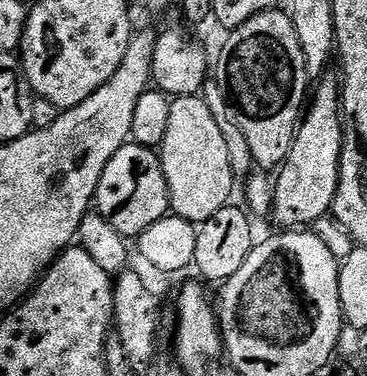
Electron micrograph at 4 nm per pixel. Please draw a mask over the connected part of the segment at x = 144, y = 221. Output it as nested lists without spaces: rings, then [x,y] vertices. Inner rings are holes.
[[[132,141],[125,144],[107,161],[103,177],[99,177],[96,214],[102,215],[120,235],[136,237],[142,235],[155,221],[170,214],[169,186],[163,173],[161,156],[154,148],[141,147]]]

